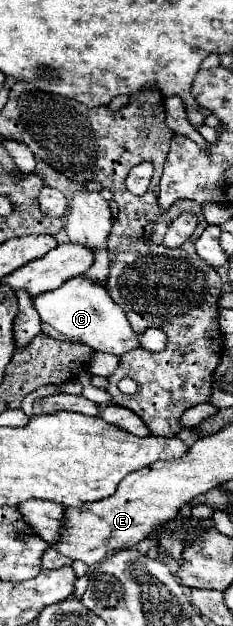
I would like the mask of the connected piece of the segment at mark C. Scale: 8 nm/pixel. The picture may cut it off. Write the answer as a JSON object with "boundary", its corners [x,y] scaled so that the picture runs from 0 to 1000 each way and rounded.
{"boundary":[[[313,442],[262,458],[150,474],[142,484],[176,506],[176,532],[219,542],[348,545],[408,561],[485,567],[528,567],[588,554],[631,561],[700,561],[717,554],[717,535],[700,526],[631,526],[622,532],[579,532],[519,490],[468,474],[459,462],[365,442]]]}

